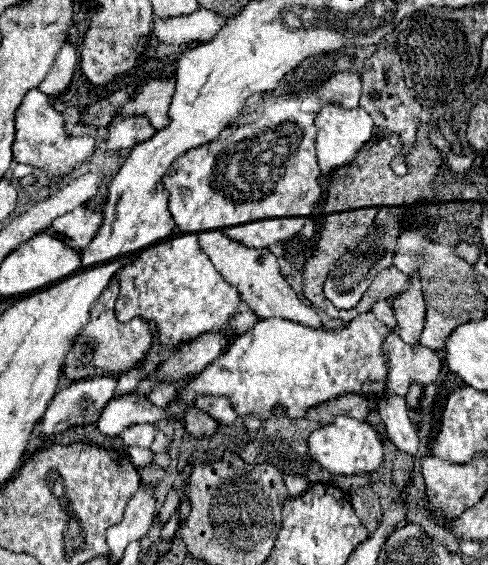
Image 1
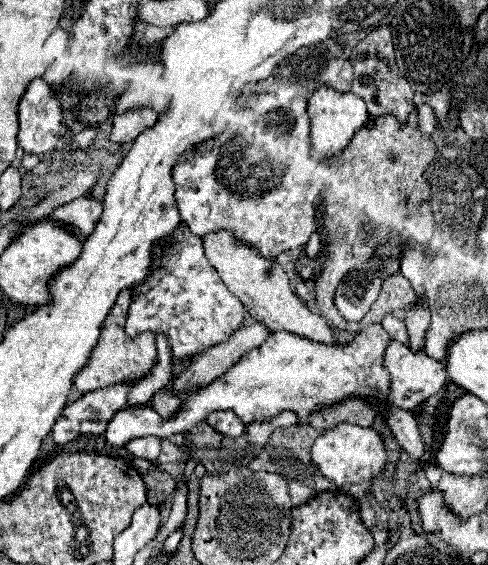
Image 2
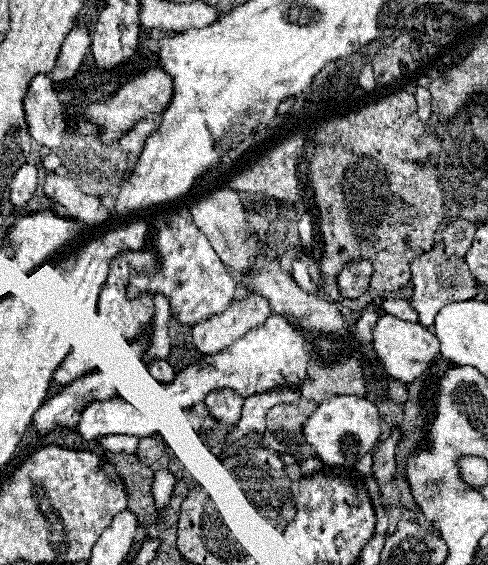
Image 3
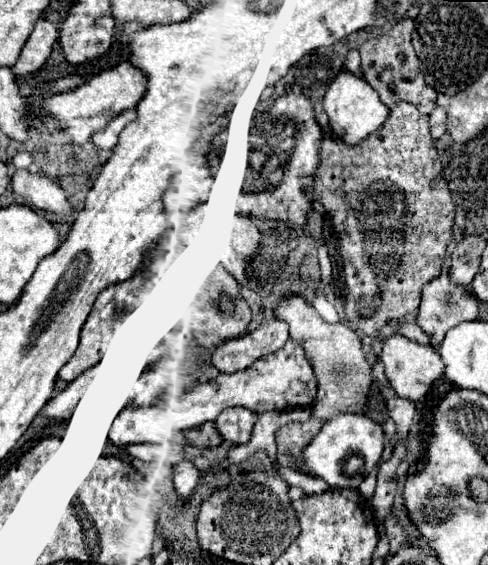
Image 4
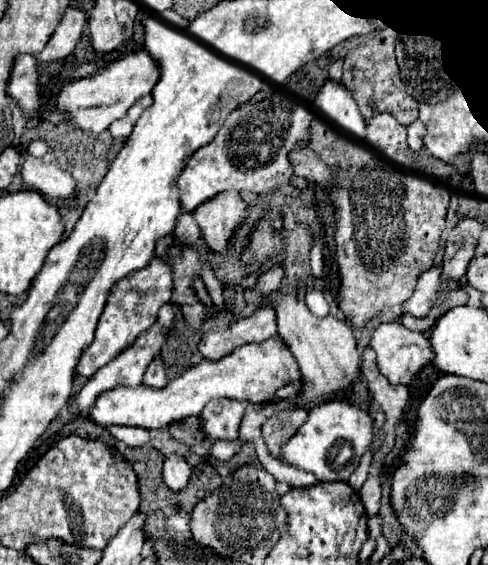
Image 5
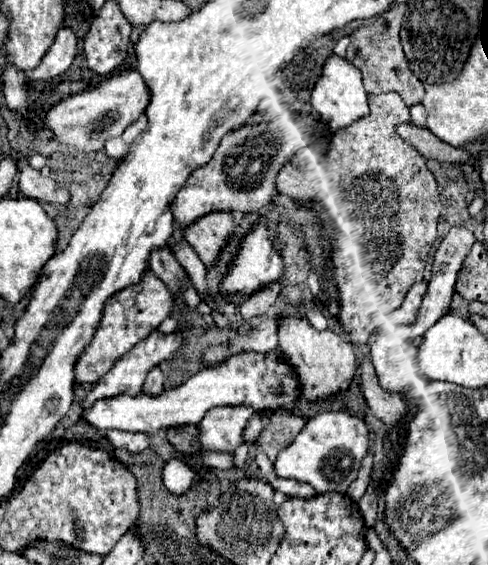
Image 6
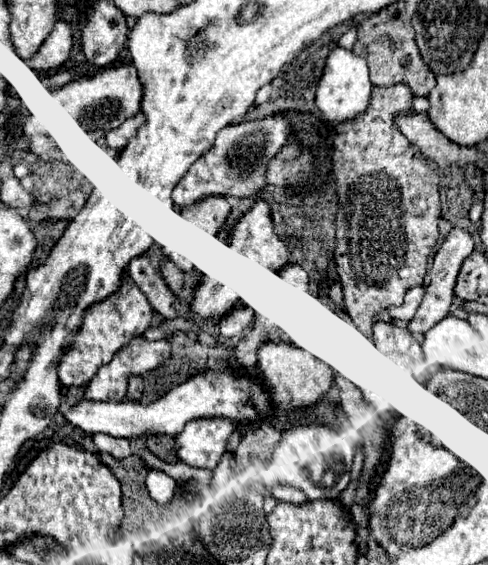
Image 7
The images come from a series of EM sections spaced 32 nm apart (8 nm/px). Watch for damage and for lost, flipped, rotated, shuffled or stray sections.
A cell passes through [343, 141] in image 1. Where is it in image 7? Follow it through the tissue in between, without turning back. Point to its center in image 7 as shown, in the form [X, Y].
[343, 92]

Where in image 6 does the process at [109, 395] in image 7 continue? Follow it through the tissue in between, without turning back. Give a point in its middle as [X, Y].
[127, 378]

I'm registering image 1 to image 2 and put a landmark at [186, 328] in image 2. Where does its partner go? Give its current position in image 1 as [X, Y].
[178, 310]

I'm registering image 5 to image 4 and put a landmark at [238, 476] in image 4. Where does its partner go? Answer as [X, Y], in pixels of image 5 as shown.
[228, 473]

